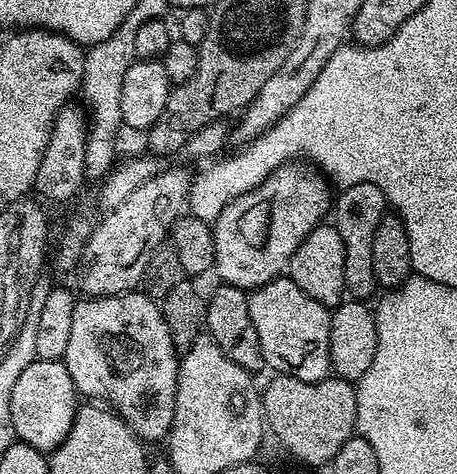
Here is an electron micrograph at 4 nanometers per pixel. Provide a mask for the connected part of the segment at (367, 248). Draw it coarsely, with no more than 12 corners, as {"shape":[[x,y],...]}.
{"shape":[[378,185],[343,188],[334,226],[346,249],[345,292],[378,291],[374,231],[386,214]]}

